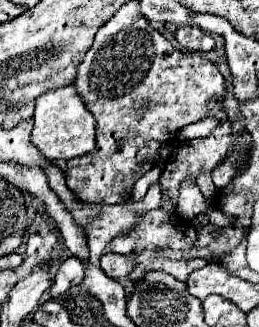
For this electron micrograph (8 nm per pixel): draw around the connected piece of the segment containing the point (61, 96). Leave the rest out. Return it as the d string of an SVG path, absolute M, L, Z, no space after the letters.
M74 84L50 90L38 98L32 142L50 162L72 160L94 150L94 116L86 110L84 100L78 96Z

